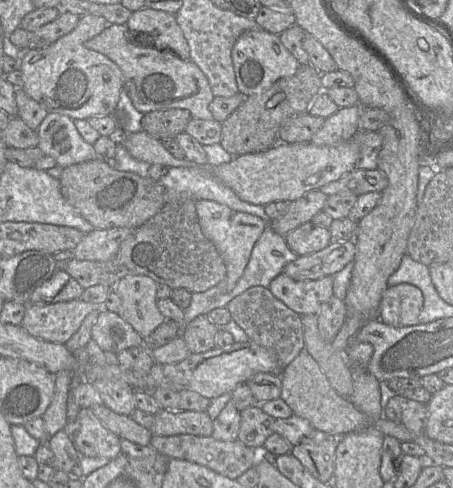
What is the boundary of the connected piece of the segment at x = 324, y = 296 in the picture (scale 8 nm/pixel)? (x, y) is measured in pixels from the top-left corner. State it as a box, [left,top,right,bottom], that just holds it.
[268,272,334,316]

